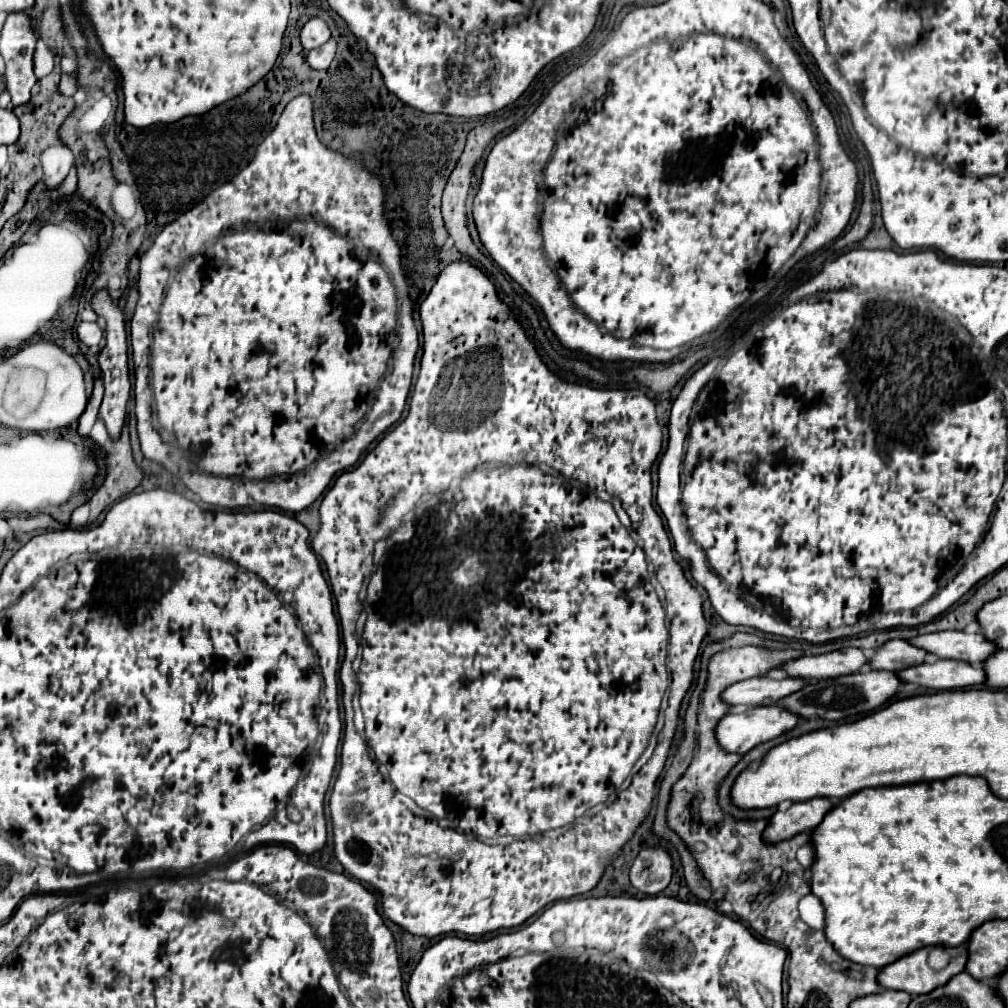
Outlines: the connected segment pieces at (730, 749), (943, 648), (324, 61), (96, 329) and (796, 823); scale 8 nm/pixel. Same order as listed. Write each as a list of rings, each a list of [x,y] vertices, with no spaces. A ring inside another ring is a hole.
[[[779,705],[755,707],[743,713],[727,713],[715,727],[715,741],[727,753],[745,755],[755,745],[771,741],[795,725],[797,717],[783,713]]]
[[[939,631],[909,639],[913,647],[927,651],[939,659],[959,659],[979,667],[995,649],[987,645],[981,635],[969,635],[963,631]]]
[[[329,39],[327,45],[321,45],[321,47],[307,53],[307,63],[313,69],[329,69],[331,61],[335,59],[335,53],[337,53],[337,41]]]
[[[81,321],[77,327],[77,335],[87,347],[95,347],[101,343],[105,331],[97,321]]]
[[[819,797],[815,801],[793,803],[789,809],[775,811],[763,831],[763,841],[773,845],[779,841],[791,839],[797,833],[811,831],[813,825],[817,825],[823,819],[823,813],[827,813],[831,805],[833,803],[829,799]]]

